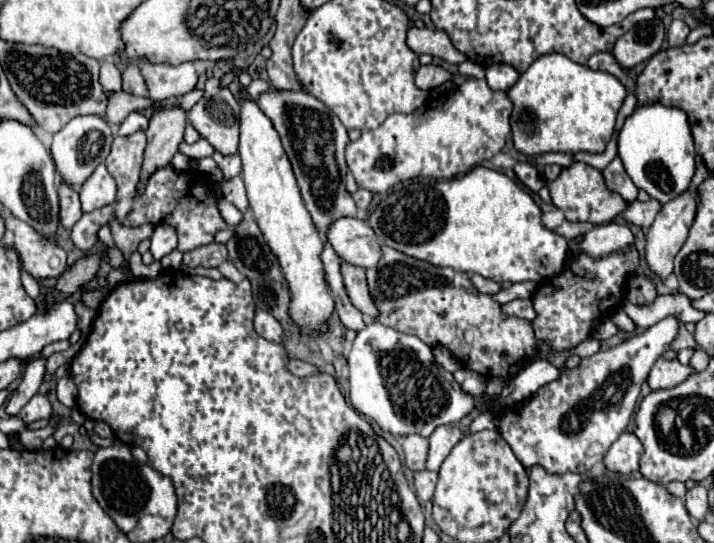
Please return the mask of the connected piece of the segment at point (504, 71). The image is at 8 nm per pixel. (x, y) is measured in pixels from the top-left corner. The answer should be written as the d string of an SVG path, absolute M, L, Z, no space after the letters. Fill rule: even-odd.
M493 64L487 68L487 84L493 90L509 90L517 78L519 74L509 64Z

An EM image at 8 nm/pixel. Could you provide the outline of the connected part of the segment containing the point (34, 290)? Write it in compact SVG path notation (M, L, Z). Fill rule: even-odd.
M22 267L21 281L23 287L25 288L25 291L31 298L36 299L40 295L40 287L37 283L37 280L33 278L30 274L28 274L26 271L24 271Z

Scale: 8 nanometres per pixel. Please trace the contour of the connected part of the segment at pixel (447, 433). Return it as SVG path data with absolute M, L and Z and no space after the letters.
M441 426L435 428L435 432L429 436L429 458L427 458L427 468L433 472L439 472L443 460L451 454L451 450L455 448L455 444L463 438L463 432L453 426Z

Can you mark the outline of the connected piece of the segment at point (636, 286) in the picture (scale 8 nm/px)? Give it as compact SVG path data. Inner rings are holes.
M635 276L629 284L627 284L627 298L633 302L633 304L639 304L639 306L649 306L655 298L657 298L657 290L655 286L643 278L643 276Z

